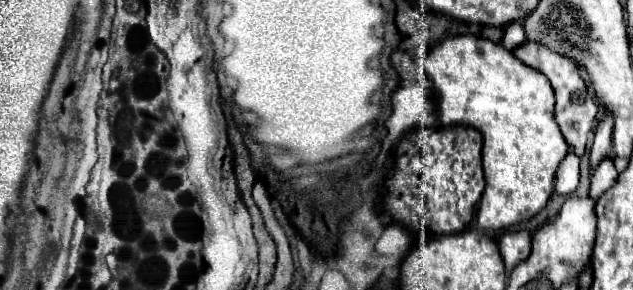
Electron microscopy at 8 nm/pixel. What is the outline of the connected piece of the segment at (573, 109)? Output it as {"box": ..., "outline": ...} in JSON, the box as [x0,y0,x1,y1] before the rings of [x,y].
{"box":[512,41,598,157],"outline":[[[524,41],[522,45],[518,45],[514,51],[512,51],[522,63],[530,65],[532,69],[544,73],[548,77],[548,81],[552,83],[554,87],[554,93],[556,93],[556,123],[560,125],[560,131],[566,139],[566,143],[570,145],[570,149],[582,157],[584,151],[586,151],[586,141],[588,141],[588,133],[594,129],[594,123],[596,123],[596,115],[598,115],[598,101],[596,97],[592,97],[592,93],[588,91],[588,85],[584,81],[584,77],[580,75],[580,69],[578,69],[578,63],[576,59],[572,57],[566,57],[566,55],[560,55],[540,43],[534,43],[534,41]]]}

